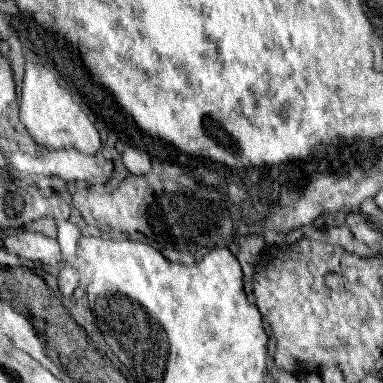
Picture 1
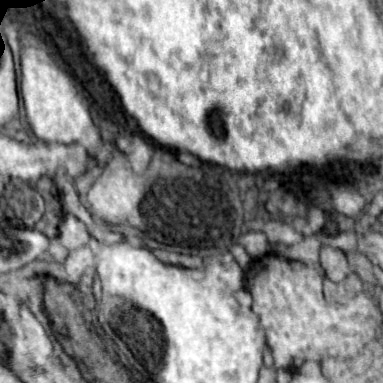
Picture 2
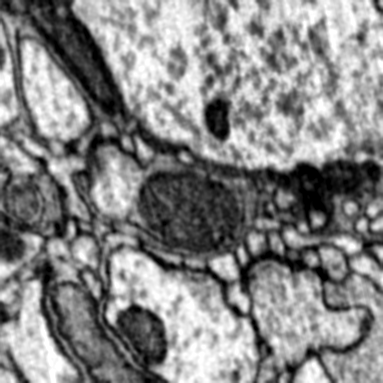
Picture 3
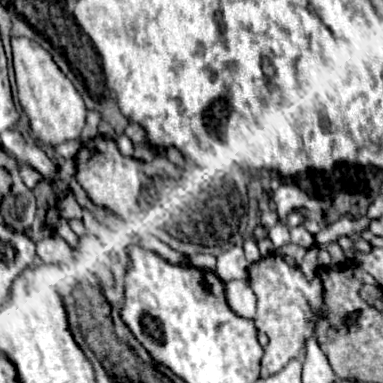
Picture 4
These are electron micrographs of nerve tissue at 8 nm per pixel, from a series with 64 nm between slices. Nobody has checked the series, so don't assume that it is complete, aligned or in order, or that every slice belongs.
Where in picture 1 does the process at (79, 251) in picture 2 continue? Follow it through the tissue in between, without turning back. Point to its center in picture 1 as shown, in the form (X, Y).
(69, 277)

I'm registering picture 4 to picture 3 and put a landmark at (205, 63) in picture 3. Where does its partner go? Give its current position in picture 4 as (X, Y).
(200, 67)

